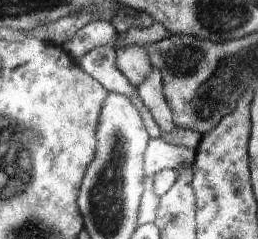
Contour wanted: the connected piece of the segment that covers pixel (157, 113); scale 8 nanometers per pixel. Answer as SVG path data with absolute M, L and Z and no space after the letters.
M155 69L154 73L138 87L138 97L151 112L163 135L175 131L177 125L174 123L173 111L166 99L162 72Z

